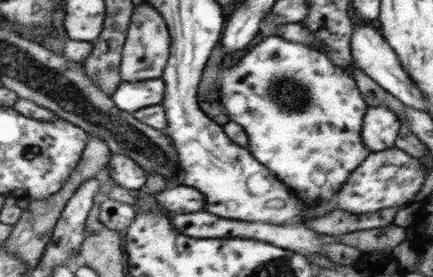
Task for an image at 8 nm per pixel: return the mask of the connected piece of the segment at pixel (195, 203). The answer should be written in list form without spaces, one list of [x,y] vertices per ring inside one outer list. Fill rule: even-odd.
[[[168,186],[162,192],[152,192],[164,209],[176,214],[204,211],[204,195],[189,186]]]

